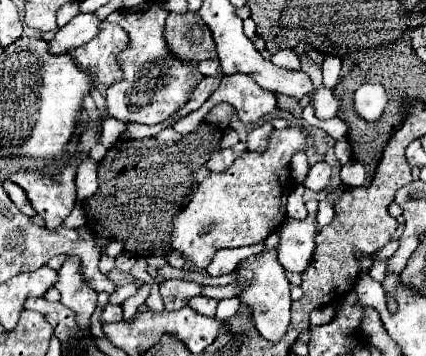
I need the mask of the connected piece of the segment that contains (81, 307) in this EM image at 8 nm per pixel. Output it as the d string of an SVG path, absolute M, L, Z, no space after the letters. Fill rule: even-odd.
M67 257L59 269L59 279L55 287L61 293L61 303L77 313L79 325L89 331L89 317L97 307L97 293L87 285L85 277L79 271L79 257Z

